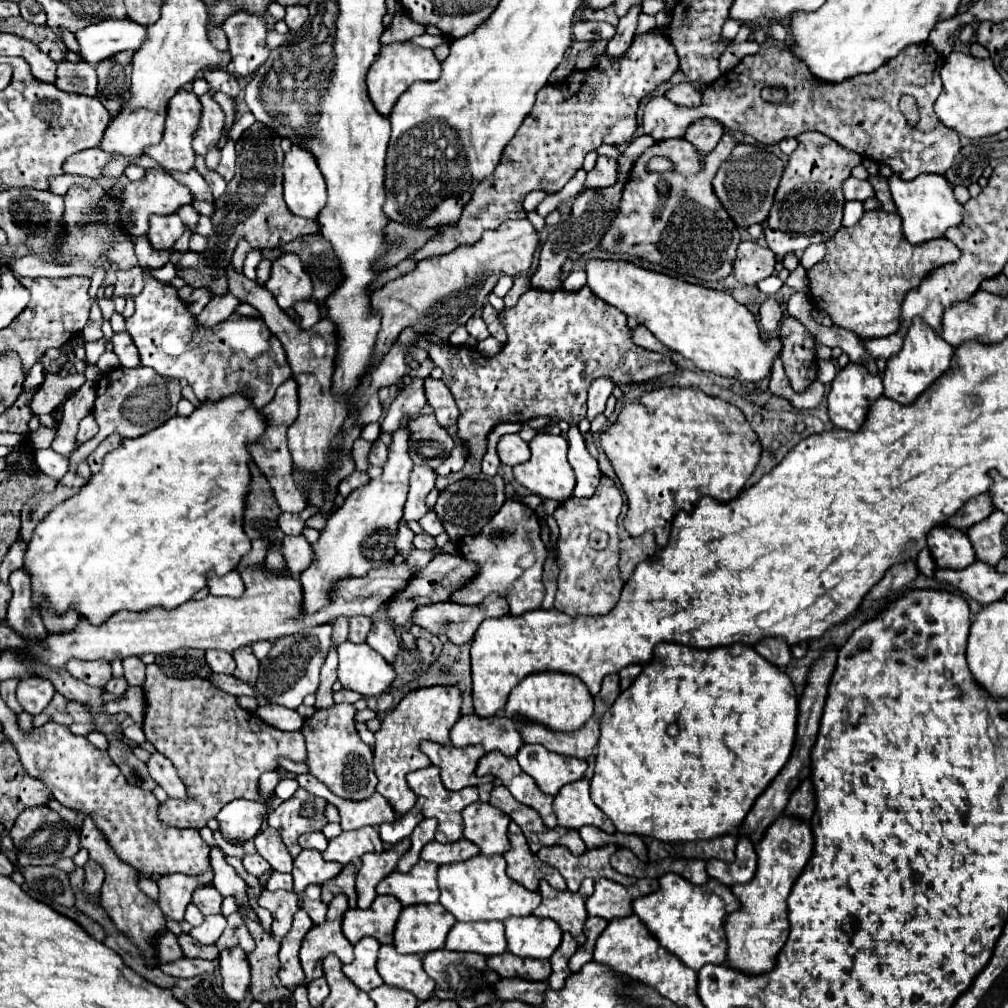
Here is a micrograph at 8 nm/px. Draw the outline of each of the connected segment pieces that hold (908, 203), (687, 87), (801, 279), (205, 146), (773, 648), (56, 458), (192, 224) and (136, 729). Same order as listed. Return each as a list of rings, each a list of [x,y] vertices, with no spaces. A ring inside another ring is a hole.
[[[896,174],[888,180],[892,198],[902,216],[902,230],[906,240],[916,246],[934,238],[942,238],[948,228],[962,224],[962,204],[954,198],[954,188],[940,174],[920,174],[914,180],[902,180]]]
[[[684,82],[684,84],[676,84],[676,86],[672,86],[668,92],[666,92],[666,96],[668,96],[668,100],[672,100],[674,104],[678,104],[678,106],[688,106],[688,108],[696,108],[696,106],[700,106],[700,92],[692,86],[692,84],[688,84],[688,82]]]
[[[798,264],[798,268],[790,272],[790,278],[786,280],[786,286],[790,286],[792,290],[806,288],[806,270],[804,270],[802,264]]]
[[[204,94],[200,98],[202,102],[202,120],[194,136],[194,152],[198,156],[206,156],[210,148],[220,148],[220,138],[222,138],[222,128],[224,128],[224,112],[214,102],[212,94]]]
[[[766,638],[762,642],[758,642],[754,646],[754,650],[764,656],[768,662],[772,662],[774,666],[778,668],[784,668],[790,664],[792,660],[792,652],[790,652],[790,646],[786,642],[782,642],[780,638]]]
[[[52,448],[36,450],[36,452],[34,452],[34,458],[36,458],[36,462],[38,462],[40,472],[52,476],[54,480],[62,480],[62,476],[64,476],[66,470],[68,470],[68,458],[64,458],[62,454],[54,452]]]
[[[184,206],[182,210],[178,210],[178,216],[182,218],[182,222],[190,228],[190,232],[194,234],[196,232],[196,224],[198,224],[198,218],[200,218],[200,214],[192,208],[192,206]]]
[[[132,724],[130,728],[124,730],[124,736],[136,744],[144,744],[146,742],[146,736],[144,736],[144,730],[140,724]]]

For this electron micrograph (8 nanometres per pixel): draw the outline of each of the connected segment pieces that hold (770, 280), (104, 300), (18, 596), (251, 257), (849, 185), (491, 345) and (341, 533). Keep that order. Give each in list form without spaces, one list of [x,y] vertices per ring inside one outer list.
[[[776,274],[764,278],[764,280],[758,284],[758,288],[760,288],[764,294],[774,294],[780,286],[782,286],[782,280],[780,280]]]
[[[100,296],[100,298],[94,298],[94,300],[96,300],[96,304],[100,306],[104,320],[110,320],[112,314],[114,314],[114,302],[112,302],[112,298],[108,298],[108,296]]]
[[[24,568],[10,574],[10,588],[14,594],[8,604],[8,624],[20,634],[26,634],[30,638],[42,638],[46,628],[38,610],[34,610],[32,578],[26,574]]]
[[[250,250],[250,252],[246,254],[246,260],[244,260],[244,266],[242,266],[242,274],[244,274],[245,277],[251,280],[255,280],[256,268],[260,260],[262,260],[260,252],[258,252],[258,250]]]
[[[852,176],[842,184],[842,190],[844,190],[846,200],[860,200],[862,202],[862,200],[874,196],[874,190],[866,180],[856,180]]]
[[[490,336],[490,338],[482,340],[482,342],[478,342],[478,346],[476,346],[476,348],[478,348],[478,350],[484,354],[484,356],[494,356],[496,352],[500,352],[502,344]]]
[[[408,424],[394,432],[394,442],[388,448],[388,462],[382,470],[384,474],[380,480],[370,480],[344,500],[344,504],[328,518],[318,542],[312,544],[316,560],[300,576],[304,596],[300,616],[310,616],[330,606],[334,582],[366,576],[368,570],[374,568],[374,562],[390,562],[396,556],[394,536],[398,522],[402,520],[402,508],[408,494],[408,474],[412,470],[412,460],[408,456]]]

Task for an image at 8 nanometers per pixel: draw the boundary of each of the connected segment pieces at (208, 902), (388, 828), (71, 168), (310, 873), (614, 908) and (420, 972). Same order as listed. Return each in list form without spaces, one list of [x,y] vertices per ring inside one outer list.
[[[212,884],[198,886],[198,890],[194,890],[194,894],[192,894],[192,904],[198,906],[198,910],[204,916],[218,914],[220,912],[220,902],[222,902],[222,896],[220,896],[218,890],[214,890]]]
[[[408,812],[408,814],[404,814],[404,816],[400,816],[400,818],[398,818],[396,822],[392,822],[392,824],[380,824],[378,832],[380,832],[382,842],[386,842],[386,844],[396,844],[396,842],[400,842],[402,838],[408,838],[408,836],[412,834],[412,830],[418,826],[418,822],[420,822],[420,818]]]
[[[96,146],[90,150],[82,150],[78,154],[72,154],[64,162],[64,172],[98,178],[98,174],[102,174],[102,166],[106,166],[106,162],[110,162],[110,154],[106,154],[102,148]]]
[[[302,850],[294,858],[294,892],[304,892],[310,884],[324,884],[342,870],[338,862],[326,862],[318,850]]]
[[[642,878],[634,886],[626,888],[612,880],[596,880],[592,896],[586,900],[586,910],[590,916],[600,916],[606,920],[626,918],[632,914],[632,900],[658,890],[658,880]]]
[[[392,944],[382,946],[378,954],[378,974],[384,984],[412,992],[420,1002],[432,996],[434,980],[424,972],[420,956],[402,956]]]

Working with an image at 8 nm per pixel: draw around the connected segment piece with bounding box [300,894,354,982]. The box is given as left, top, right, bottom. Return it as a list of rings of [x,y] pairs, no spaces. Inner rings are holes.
[[[338,894],[328,904],[328,916],[326,922],[320,926],[312,926],[310,932],[304,936],[302,948],[300,948],[300,962],[306,972],[306,982],[322,976],[320,962],[326,958],[326,954],[338,956],[344,964],[350,964],[354,960],[354,948],[342,934],[342,914],[348,910],[346,896]]]

